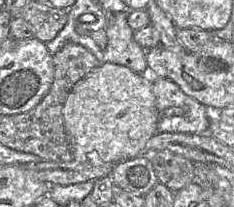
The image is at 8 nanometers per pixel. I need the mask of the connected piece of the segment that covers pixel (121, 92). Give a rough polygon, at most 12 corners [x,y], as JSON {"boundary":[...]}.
{"boundary":[[103,63],[63,118],[78,163],[142,155],[158,124],[150,74]]}

